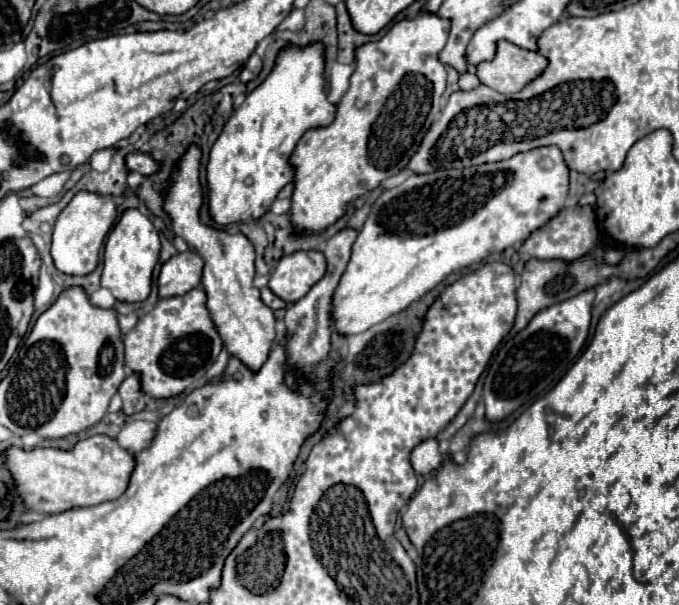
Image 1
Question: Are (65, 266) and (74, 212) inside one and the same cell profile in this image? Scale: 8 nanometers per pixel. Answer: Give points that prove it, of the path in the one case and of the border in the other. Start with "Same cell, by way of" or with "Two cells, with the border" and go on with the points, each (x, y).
Same cell, by way of (61, 247)

